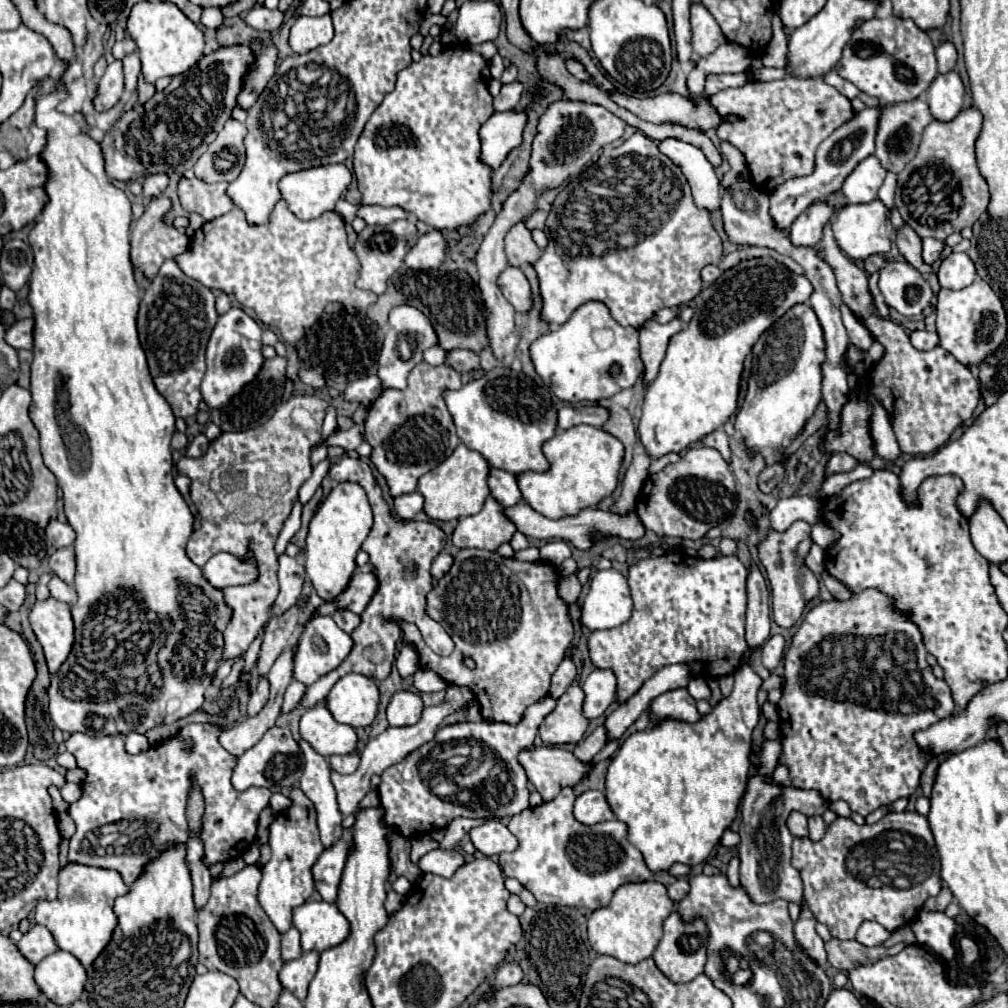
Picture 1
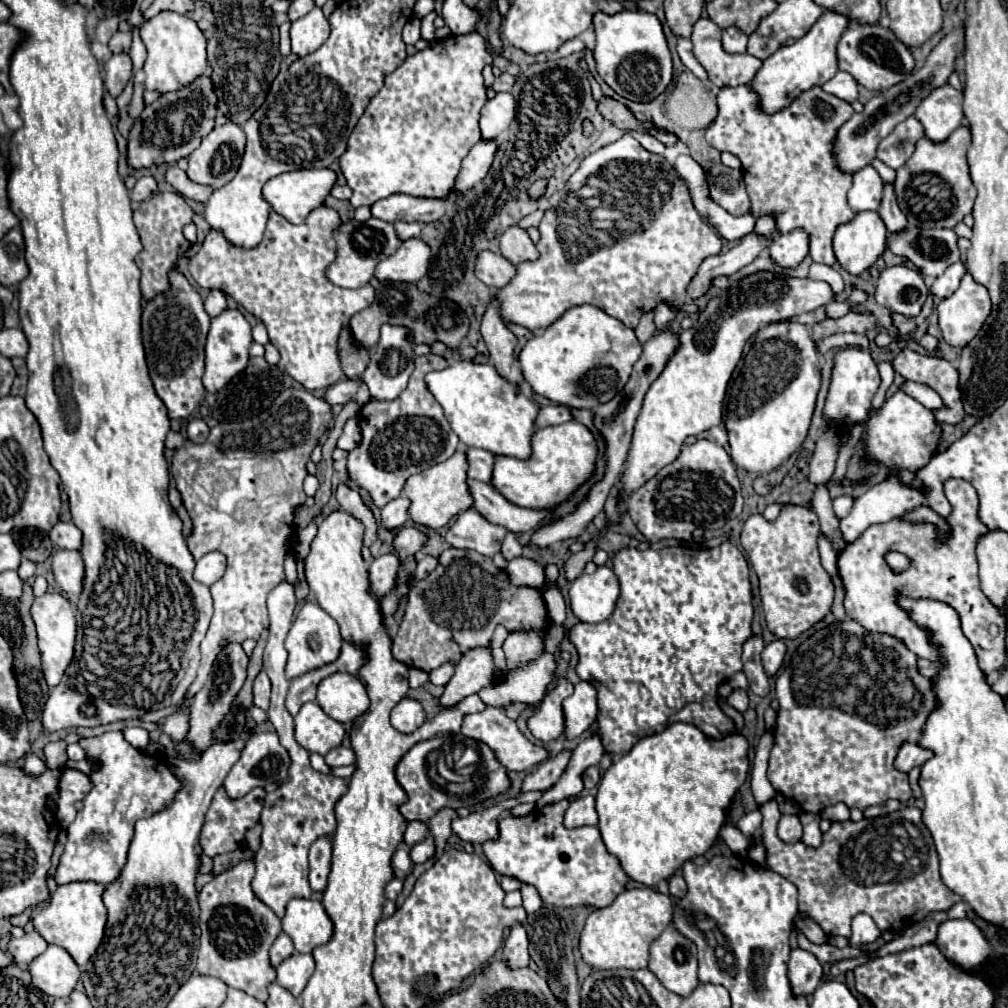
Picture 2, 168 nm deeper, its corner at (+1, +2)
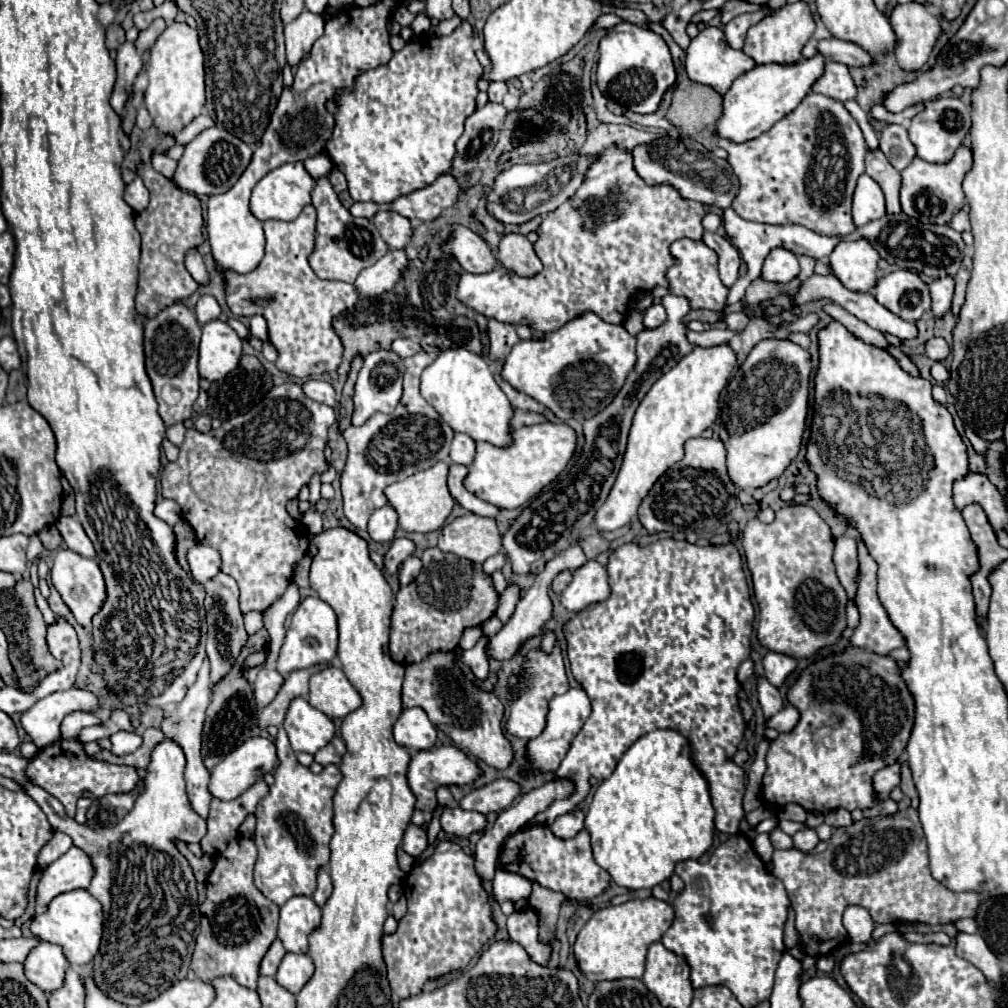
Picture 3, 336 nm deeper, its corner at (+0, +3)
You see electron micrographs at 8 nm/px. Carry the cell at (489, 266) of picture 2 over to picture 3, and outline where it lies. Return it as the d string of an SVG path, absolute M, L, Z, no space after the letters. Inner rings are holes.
M454 226L450 240L444 244L444 252L452 254L470 274L486 274L498 268L498 260L490 252L486 240L476 232L470 232L470 228Z

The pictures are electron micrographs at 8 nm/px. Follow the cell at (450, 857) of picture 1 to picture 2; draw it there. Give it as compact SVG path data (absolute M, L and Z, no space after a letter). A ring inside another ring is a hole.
M427 835L423 841L411 845L411 851L409 851L413 863L425 863L429 857L433 857L433 853L435 853L435 843L433 843L431 835Z

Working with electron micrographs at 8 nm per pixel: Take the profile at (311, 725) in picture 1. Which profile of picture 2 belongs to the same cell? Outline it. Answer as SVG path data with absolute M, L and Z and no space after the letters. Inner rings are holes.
M305 703L295 715L295 741L309 753L327 755L341 745L343 737L343 725L327 717L317 703Z

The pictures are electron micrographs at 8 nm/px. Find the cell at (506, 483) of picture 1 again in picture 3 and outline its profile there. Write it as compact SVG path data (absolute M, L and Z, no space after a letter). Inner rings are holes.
M456 434L454 436L454 444L450 448L450 460L454 464L470 466L474 454L476 454L476 442L466 434Z

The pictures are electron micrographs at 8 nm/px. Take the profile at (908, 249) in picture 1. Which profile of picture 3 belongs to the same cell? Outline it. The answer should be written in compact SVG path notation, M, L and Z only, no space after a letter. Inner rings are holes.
M874 150L866 154L866 174L874 178L884 196L886 196L886 212L888 214L900 214L900 172L886 160L886 156L880 150Z

